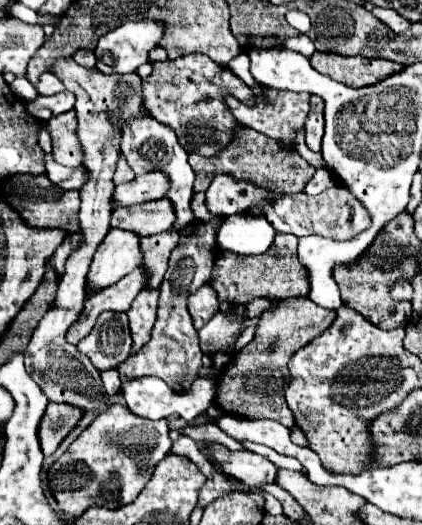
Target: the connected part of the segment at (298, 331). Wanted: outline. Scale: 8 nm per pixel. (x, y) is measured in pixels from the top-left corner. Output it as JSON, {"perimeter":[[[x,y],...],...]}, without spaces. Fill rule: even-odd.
{"perimeter":[[[310,298],[284,300],[260,316],[254,340],[244,346],[226,366],[218,372],[216,400],[226,414],[242,418],[270,418],[288,428],[294,426],[294,414],[286,406],[286,386],[290,382],[288,362],[302,346],[318,338],[334,322],[334,310],[316,306]]]}

